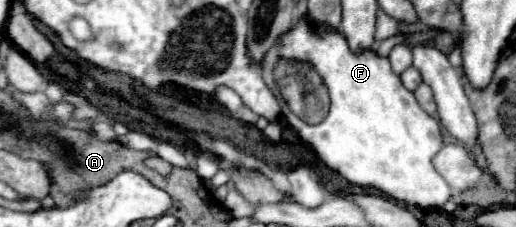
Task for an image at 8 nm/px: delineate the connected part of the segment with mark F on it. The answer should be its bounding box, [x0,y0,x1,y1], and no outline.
[260,17,452,209]

